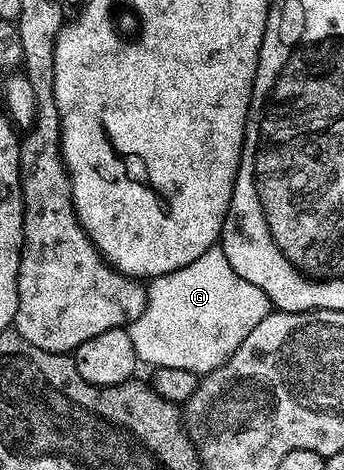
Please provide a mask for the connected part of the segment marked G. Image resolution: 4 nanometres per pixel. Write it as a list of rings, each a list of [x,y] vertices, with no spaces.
[[[219,246],[206,250],[202,258],[194,258],[190,266],[182,266],[170,274],[155,277],[147,285],[148,301],[142,314],[132,324],[127,325],[130,338],[134,342],[137,361],[144,360],[156,368],[178,366],[178,370],[190,370],[197,374],[207,374],[220,368],[246,342],[246,334],[262,322],[270,311],[268,295],[258,286],[246,282],[226,262],[226,254]]]

